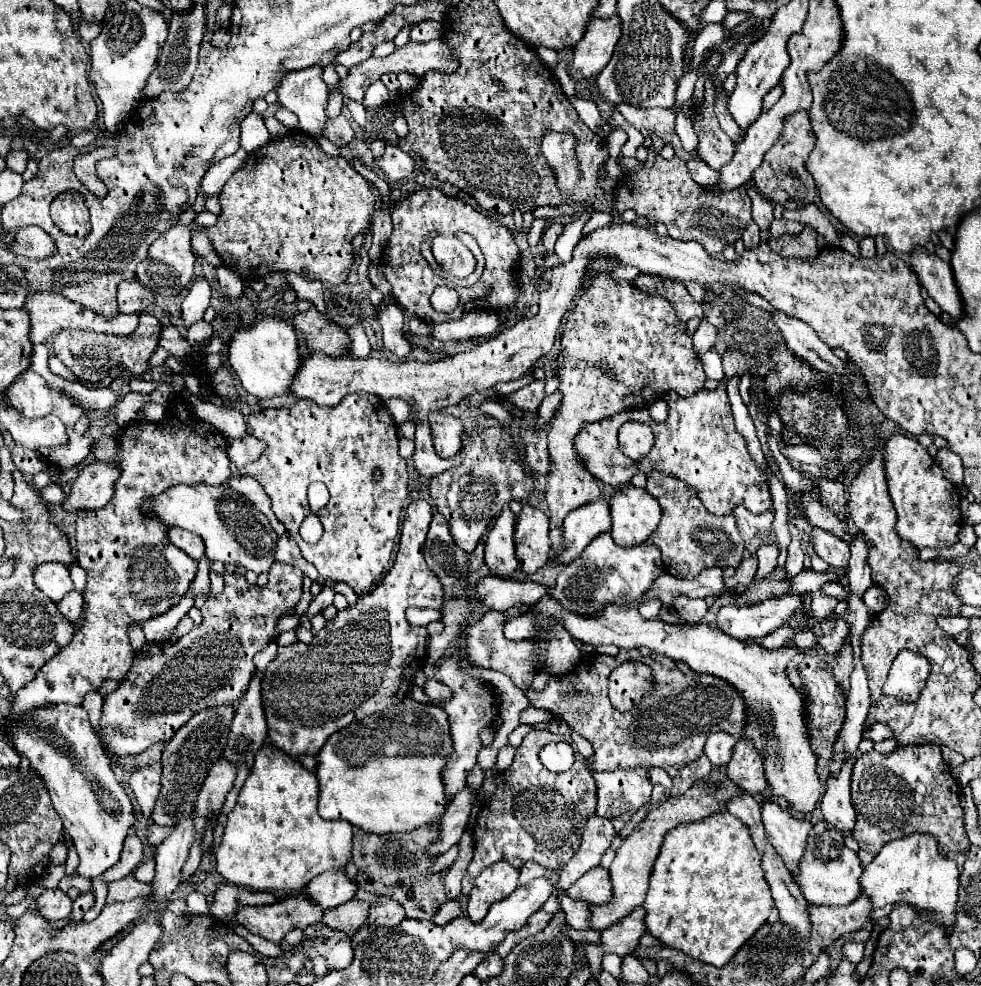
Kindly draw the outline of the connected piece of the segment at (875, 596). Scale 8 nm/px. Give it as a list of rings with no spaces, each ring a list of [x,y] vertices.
[[[870,586],[866,592],[864,592],[864,602],[870,610],[870,614],[876,615],[882,612],[888,604],[888,596],[885,590],[882,590],[882,587]]]

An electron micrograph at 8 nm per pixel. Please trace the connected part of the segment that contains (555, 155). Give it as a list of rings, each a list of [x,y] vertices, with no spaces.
[[[548,132],[542,140],[542,152],[556,172],[558,186],[564,194],[570,194],[578,180],[578,162],[576,162],[576,138],[572,134]]]

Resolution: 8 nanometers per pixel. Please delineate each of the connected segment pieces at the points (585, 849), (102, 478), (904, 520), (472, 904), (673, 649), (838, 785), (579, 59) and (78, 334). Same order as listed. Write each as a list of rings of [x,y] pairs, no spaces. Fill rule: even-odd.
[[[594,814],[588,816],[586,830],[582,832],[582,844],[574,852],[572,860],[568,860],[568,864],[562,864],[560,880],[556,882],[556,887],[567,890],[582,877],[582,874],[598,866],[614,838],[616,838],[616,832],[610,820],[594,816]]]
[[[98,460],[84,466],[80,476],[72,484],[72,492],[66,500],[68,510],[78,512],[106,506],[114,495],[114,484],[118,476],[120,468],[116,468],[116,464],[108,464],[106,460]]]
[[[896,434],[884,446],[884,472],[888,494],[896,508],[896,532],[902,540],[912,542],[918,548],[944,548],[958,542],[958,530],[962,526],[960,494],[944,478],[942,468],[932,460],[924,446],[914,438]]]
[[[496,862],[474,880],[474,888],[468,896],[468,918],[480,922],[488,914],[494,902],[508,898],[518,888],[518,870],[508,862]]]
[[[548,594],[536,602],[536,608],[554,616],[576,640],[586,644],[614,644],[620,650],[638,650],[642,646],[664,654],[674,662],[684,662],[698,674],[710,674],[732,684],[746,702],[744,736],[752,740],[754,748],[764,756],[764,774],[772,796],[784,798],[796,812],[808,814],[818,806],[822,784],[816,772],[818,756],[810,748],[810,736],[804,720],[804,702],[796,686],[786,676],[786,664],[796,654],[792,648],[768,650],[760,644],[740,642],[712,624],[696,624],[692,628],[680,624],[666,624],[658,618],[642,618],[638,608],[608,606],[596,618],[586,618],[564,610]]]
[[[848,760],[836,778],[828,778],[828,788],[824,792],[822,808],[820,808],[824,814],[824,820],[842,832],[852,832],[856,824],[856,814],[850,802],[852,766],[854,766],[854,760]]]
[[[618,14],[610,18],[592,18],[588,22],[586,36],[574,48],[570,76],[574,80],[598,76],[600,68],[604,68],[612,58],[620,34],[622,34],[622,24]]]
[[[142,313],[136,332],[130,334],[130,336],[98,334],[98,332],[92,332],[92,330],[68,330],[68,332],[60,332],[60,334],[54,336],[52,350],[60,358],[60,362],[66,364],[66,368],[74,376],[78,376],[80,380],[92,382],[92,384],[100,382],[104,376],[108,376],[110,368],[118,365],[126,366],[128,372],[134,374],[134,376],[142,376],[144,370],[148,368],[150,356],[158,348],[160,330],[162,330],[162,326],[160,326],[156,317],[148,313]]]

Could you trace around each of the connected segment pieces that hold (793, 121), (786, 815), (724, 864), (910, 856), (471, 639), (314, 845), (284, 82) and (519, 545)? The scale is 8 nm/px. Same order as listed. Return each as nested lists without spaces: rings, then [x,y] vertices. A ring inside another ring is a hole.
[[[794,112],[792,116],[786,116],[784,132],[780,132],[780,140],[776,140],[776,144],[764,154],[762,164],[756,168],[756,172],[752,176],[754,184],[758,186],[762,196],[768,198],[770,202],[782,204],[784,208],[790,208],[790,210],[812,204],[816,198],[816,184],[804,166],[812,148],[814,148],[814,134],[810,128],[808,112]]]
[[[774,800],[762,802],[762,824],[770,844],[782,856],[788,870],[796,872],[806,838],[812,832],[812,824],[804,818],[794,818],[790,812],[784,812]]]
[[[718,812],[700,822],[680,824],[664,836],[660,854],[654,862],[650,888],[644,900],[644,926],[646,932],[658,938],[664,946],[684,952],[686,956],[712,964],[724,966],[738,948],[762,926],[766,924],[770,910],[774,906],[770,886],[764,880],[760,868],[760,854],[754,848],[748,828],[728,812]]]
[[[912,834],[900,840],[892,840],[868,866],[864,866],[860,888],[862,894],[870,898],[874,908],[904,902],[918,908],[920,914],[932,914],[930,922],[942,926],[946,932],[952,932],[956,924],[958,876],[956,862],[938,852],[938,842],[930,834]]]
[[[502,612],[498,614],[486,614],[482,616],[476,624],[466,628],[466,652],[470,654],[470,660],[474,664],[480,664],[482,668],[492,668],[498,670],[506,676],[510,676],[510,680],[520,688],[526,690],[530,688],[532,680],[534,680],[534,668],[536,668],[536,640],[522,640],[522,642],[512,642],[506,640],[502,634],[504,628],[504,616]]]
[[[274,746],[258,750],[250,776],[246,778],[236,806],[228,814],[224,836],[214,848],[218,874],[232,884],[248,886],[256,892],[298,892],[318,874],[332,868],[344,868],[350,860],[352,846],[352,824],[346,820],[322,820],[318,816],[318,786],[316,776],[300,766],[292,756],[280,752]]]
[[[304,68],[288,72],[276,86],[278,102],[282,108],[294,112],[300,120],[300,128],[310,136],[320,136],[326,124],[326,100],[328,86],[322,80],[322,68]]]
[[[524,504],[520,514],[516,516],[514,542],[520,568],[526,574],[534,574],[538,568],[546,564],[550,552],[548,516],[542,510]]]

